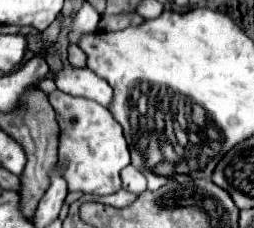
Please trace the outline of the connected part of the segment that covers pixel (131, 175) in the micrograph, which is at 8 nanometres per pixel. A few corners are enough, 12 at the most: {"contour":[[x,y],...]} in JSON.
{"contour":[[127,165],[121,171],[125,191],[143,193],[145,177]]}

